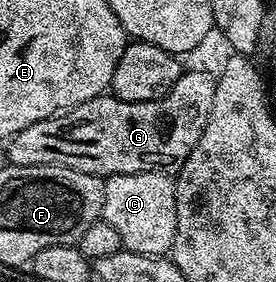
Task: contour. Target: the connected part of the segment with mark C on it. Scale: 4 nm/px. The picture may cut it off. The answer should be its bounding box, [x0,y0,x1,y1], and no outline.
[103,171,178,256]

